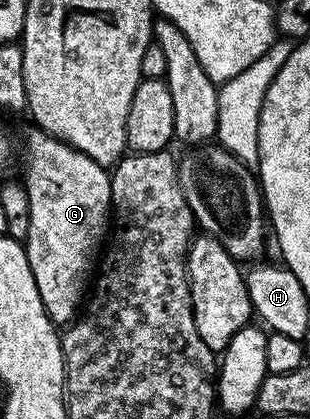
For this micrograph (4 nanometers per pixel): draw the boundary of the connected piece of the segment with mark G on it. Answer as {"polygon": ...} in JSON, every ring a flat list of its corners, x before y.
{"polygon":[[32,131,32,134,25,139,24,145,28,148,28,167,26,169,26,179,24,178,22,184,24,190,28,192,28,198,30,199,30,232,26,238,28,262,30,263,30,271,34,271,34,283,38,283,38,295,42,295,42,307,46,307,46,315,50,315,50,319,55,325,64,327,76,320,82,306,85,304,86,290,89,288,90,278,93,276,94,266,98,261,98,254,101,252,102,246,105,244,106,238,110,233,112,179,109,170,105,166,94,163,94,159,82,155,82,151,78,151,58,139,54,139,49,133]]}

